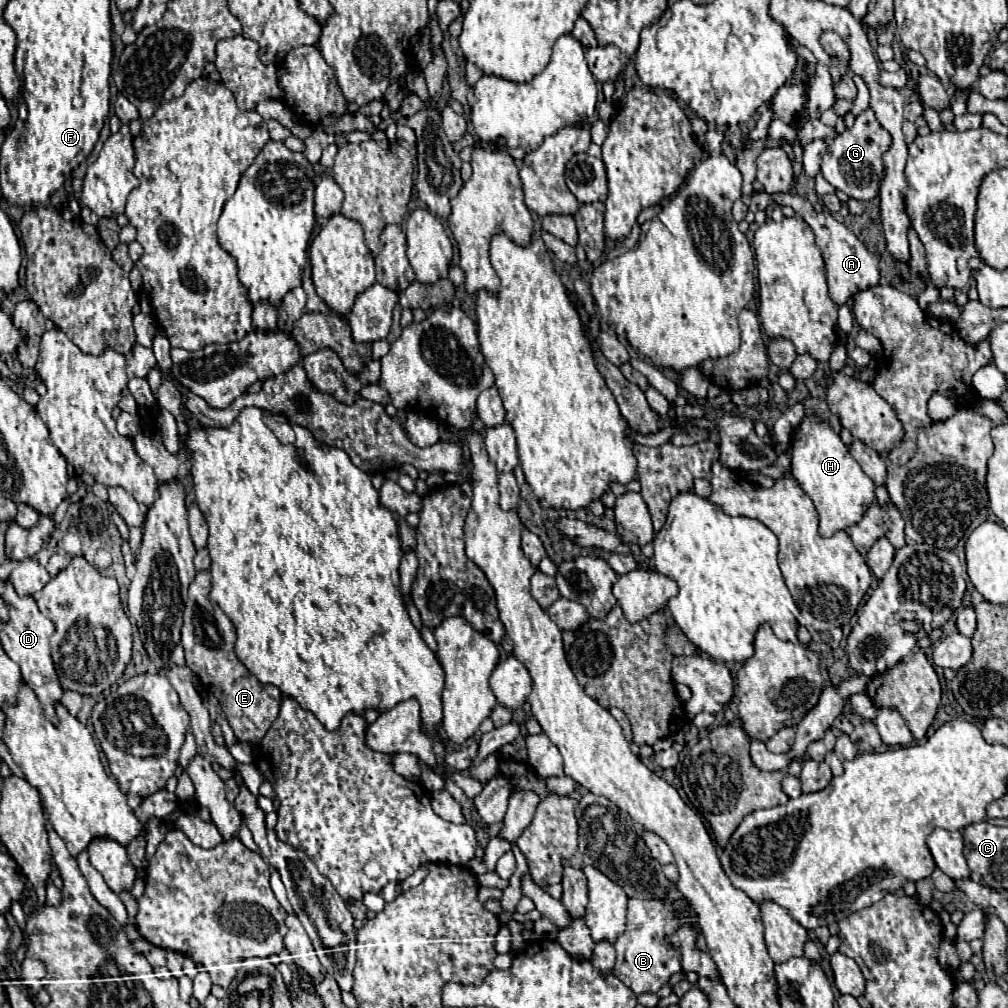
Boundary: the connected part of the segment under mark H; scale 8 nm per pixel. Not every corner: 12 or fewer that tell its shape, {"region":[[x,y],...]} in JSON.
{"region":[[819,415],[791,445],[791,475],[819,533],[855,525],[875,483]]}

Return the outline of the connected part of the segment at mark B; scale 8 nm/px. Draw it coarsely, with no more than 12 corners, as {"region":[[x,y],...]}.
{"region":[[629,899],[613,973],[635,995],[681,971],[681,913]]}

